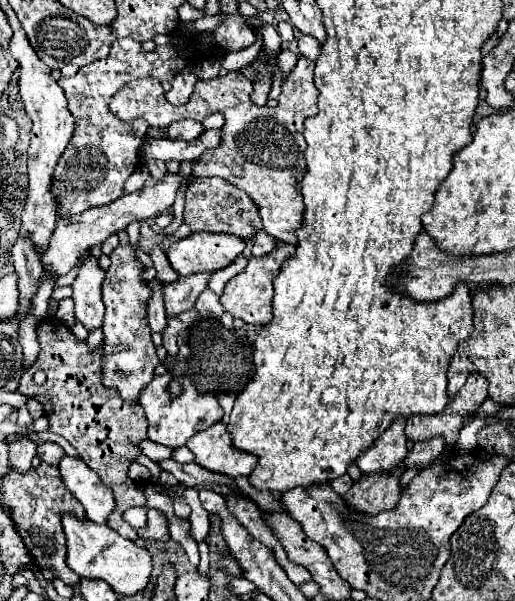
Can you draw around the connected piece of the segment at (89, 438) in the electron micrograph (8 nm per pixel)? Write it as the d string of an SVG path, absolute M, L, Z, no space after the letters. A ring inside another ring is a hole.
M42 321L38 329L38 341L40 341L40 355L36 363L26 369L26 373L20 379L18 391L26 397L36 397L44 405L44 413L50 421L50 431L62 435L66 441L72 443L72 447L78 451L80 459L92 467L104 485L108 485L114 491L116 497L116 509L112 517L108 519L108 527L118 531L122 537L136 541L136 539L158 539L168 541L168 521L166 517L156 511L148 509L148 521L144 527L132 527L124 521L124 511L130 507L146 507L146 499L142 493L142 485L136 485L132 479L128 479L128 467L136 455L140 455L138 443L142 439L148 439L146 429L146 417L144 409L136 405L132 409L126 401L120 401L112 389L104 389L100 385L100 349L102 345L90 353L86 343L80 343L72 331L58 321ZM42 369L48 379L44 385L36 385L32 381L34 373Z

